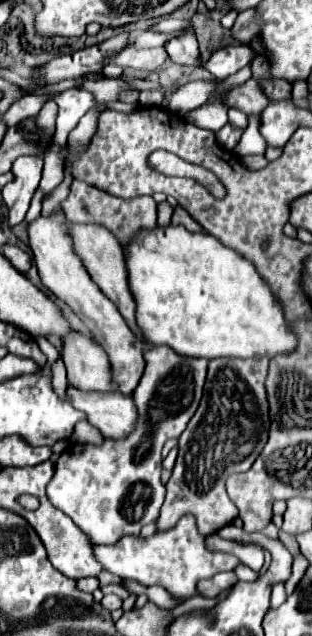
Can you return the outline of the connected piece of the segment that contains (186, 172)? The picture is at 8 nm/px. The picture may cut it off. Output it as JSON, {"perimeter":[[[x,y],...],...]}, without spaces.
{"perimeter":[[[156,150],[149,155],[149,167],[163,173],[163,175],[169,175],[169,177],[193,177],[197,179],[199,183],[203,183],[215,197],[223,197],[225,195],[225,189],[223,185],[215,179],[215,175],[199,165],[193,165],[193,163],[187,163],[183,159],[179,159],[177,155],[165,151]]]}

